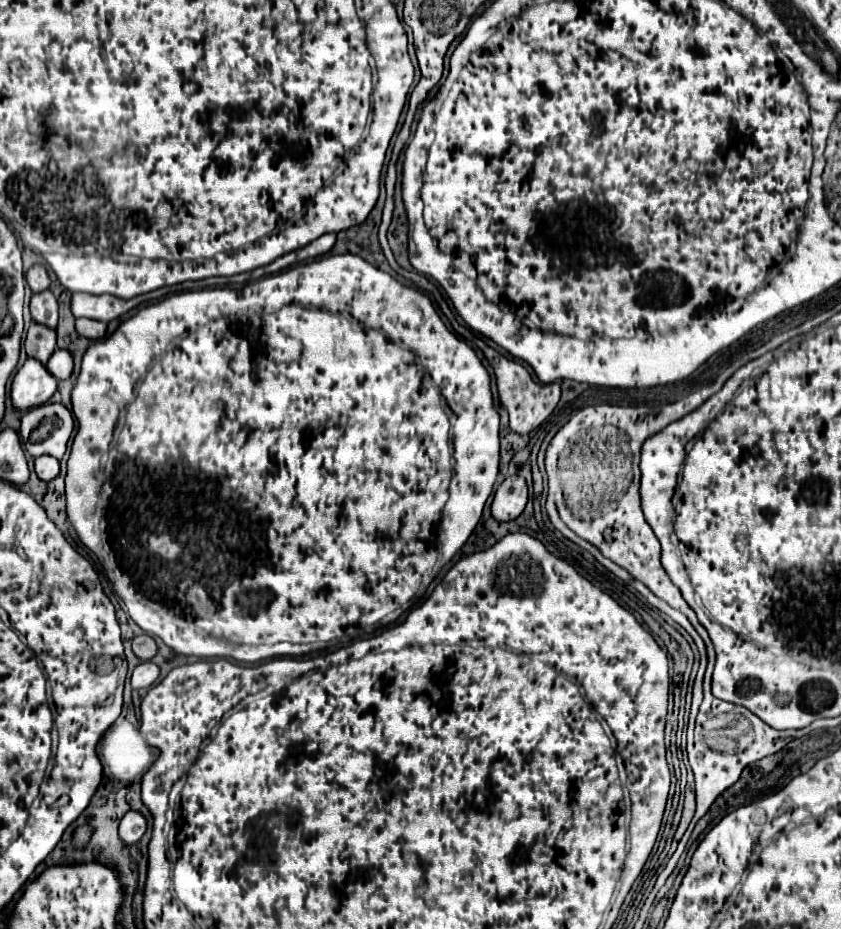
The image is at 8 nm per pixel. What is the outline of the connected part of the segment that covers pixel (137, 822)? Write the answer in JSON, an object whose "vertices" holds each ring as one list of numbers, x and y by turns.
{"vertices":[[129,809,119,823,119,835,125,845,137,843,143,837,145,829,147,829,147,819,135,809]]}

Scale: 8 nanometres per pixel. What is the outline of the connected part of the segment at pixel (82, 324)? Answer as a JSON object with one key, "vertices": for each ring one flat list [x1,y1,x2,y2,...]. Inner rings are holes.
{"vertices":[[77,319,77,333,87,339,103,339,107,331,107,323,93,319]]}

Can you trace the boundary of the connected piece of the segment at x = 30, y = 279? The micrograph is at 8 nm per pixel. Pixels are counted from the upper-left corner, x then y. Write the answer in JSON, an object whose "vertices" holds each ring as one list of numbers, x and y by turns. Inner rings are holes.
{"vertices":[[33,265,29,271,27,271,27,283,29,283,29,287,31,287,31,291,33,293,37,293,37,291,43,291,43,289,47,289,49,287,49,275,47,275,47,271,45,271,45,267,43,265]]}

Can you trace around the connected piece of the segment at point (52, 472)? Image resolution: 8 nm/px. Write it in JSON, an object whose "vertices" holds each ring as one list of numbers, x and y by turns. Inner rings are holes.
{"vertices":[[41,455,35,459,35,473,39,479,43,481,51,481,59,475,59,461,55,457,47,457,47,455]]}

